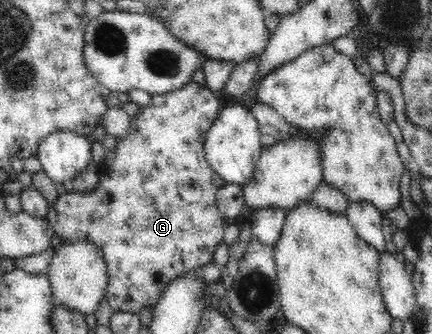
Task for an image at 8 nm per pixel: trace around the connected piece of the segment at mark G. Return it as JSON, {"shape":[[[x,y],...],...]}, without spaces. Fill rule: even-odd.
{"shape":[[[192,80],[189,81],[189,84],[184,84],[181,88],[175,90],[175,92],[151,95],[151,102],[147,106],[141,107],[139,114],[130,117],[129,132],[124,137],[117,139],[115,148],[112,151],[106,152],[107,170],[103,170],[101,174],[98,174],[99,182],[97,186],[82,193],[75,192],[72,189],[59,193],[57,200],[48,206],[46,219],[53,227],[54,234],[57,234],[65,242],[73,242],[73,240],[92,241],[97,248],[100,248],[100,252],[104,253],[108,269],[108,287],[104,298],[115,312],[129,312],[139,315],[142,308],[155,307],[169,282],[183,273],[188,273],[189,270],[200,270],[205,264],[213,261],[213,254],[222,242],[225,229],[231,223],[221,214],[216,203],[220,182],[207,162],[204,153],[204,138],[212,127],[212,122],[216,119],[217,113],[220,112],[219,108],[221,108],[221,100],[217,98],[215,91]]]}

